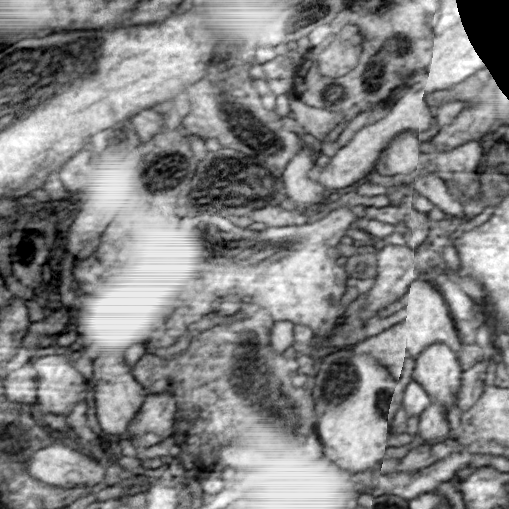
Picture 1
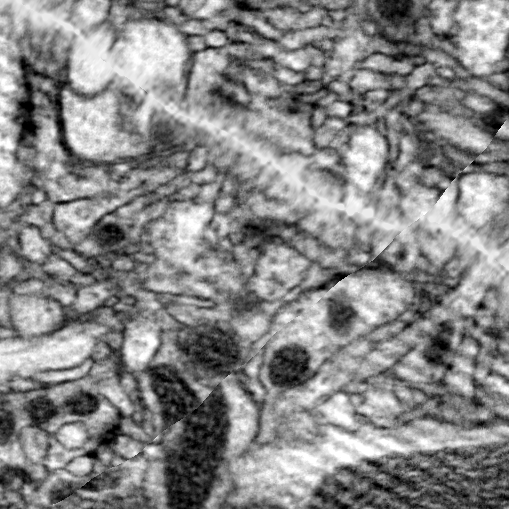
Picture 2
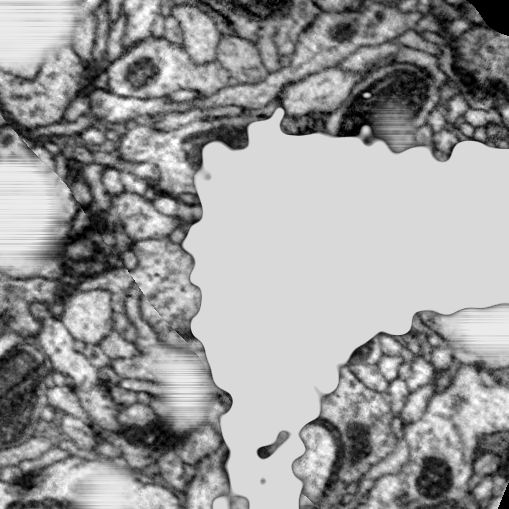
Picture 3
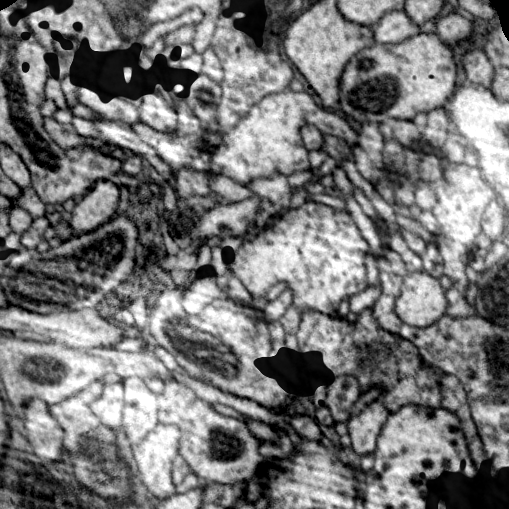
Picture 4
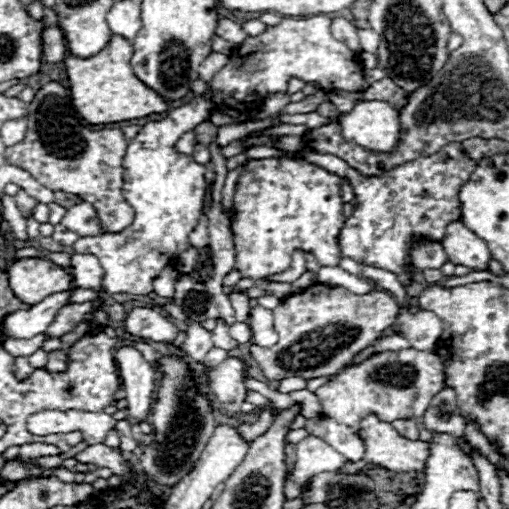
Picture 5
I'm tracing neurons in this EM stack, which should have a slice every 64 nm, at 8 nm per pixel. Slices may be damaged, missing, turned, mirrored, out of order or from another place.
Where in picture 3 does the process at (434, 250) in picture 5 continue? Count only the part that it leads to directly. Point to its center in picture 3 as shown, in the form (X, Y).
(81, 193)

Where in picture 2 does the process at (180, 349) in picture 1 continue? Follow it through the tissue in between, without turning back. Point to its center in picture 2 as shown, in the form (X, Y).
(339, 235)

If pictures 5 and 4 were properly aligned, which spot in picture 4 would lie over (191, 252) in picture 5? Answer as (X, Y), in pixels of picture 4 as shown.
(225, 198)

